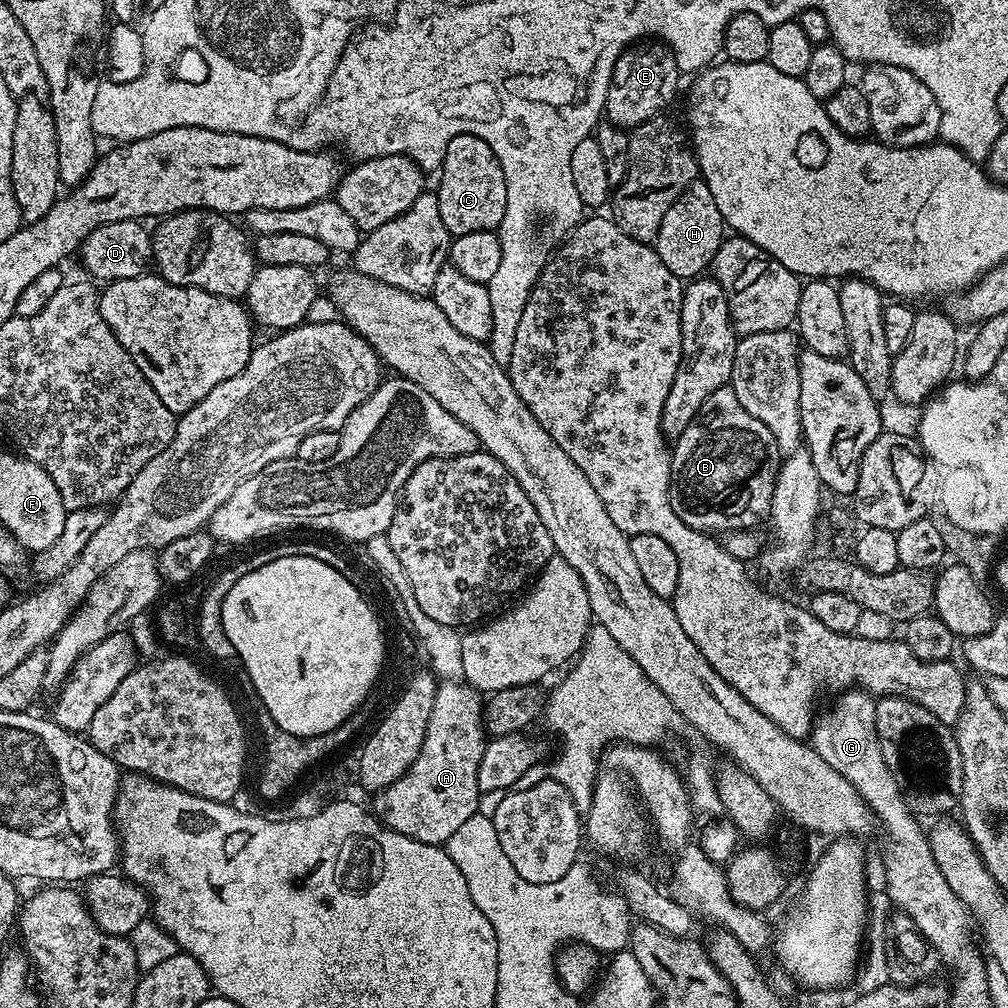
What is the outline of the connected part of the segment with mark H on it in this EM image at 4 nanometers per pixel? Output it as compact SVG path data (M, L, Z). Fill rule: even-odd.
M698 178L689 188L682 190L682 194L674 202L674 206L670 206L670 210L666 210L666 218L662 218L662 226L656 235L654 247L658 258L662 258L662 262L666 262L666 270L670 270L670 274L674 274L682 282L687 282L699 277L711 265L714 254L725 238L726 225L718 210L718 202L714 202L714 194L710 194L710 186L706 186L703 179Z

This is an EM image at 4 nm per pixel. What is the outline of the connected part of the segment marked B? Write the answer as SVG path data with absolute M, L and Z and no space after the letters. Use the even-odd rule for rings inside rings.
M731 386L714 390L702 410L675 440L672 477L668 483L674 514L699 532L727 534L752 530L759 520L767 521L782 457L778 442L758 418L746 414Z

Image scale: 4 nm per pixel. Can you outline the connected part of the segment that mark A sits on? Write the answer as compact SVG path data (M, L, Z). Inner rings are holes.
M445 680L436 689L434 710L418 758L390 786L375 793L371 811L385 828L427 844L447 845L450 834L480 807L478 766L486 743L481 693L467 682Z

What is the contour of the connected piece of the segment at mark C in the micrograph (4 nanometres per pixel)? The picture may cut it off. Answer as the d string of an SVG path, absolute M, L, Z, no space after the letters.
M458 134L446 146L446 158L438 170L440 188L435 189L442 222L452 238L474 234L478 230L499 229L502 214L508 209L508 183L502 166L482 138L474 134Z

